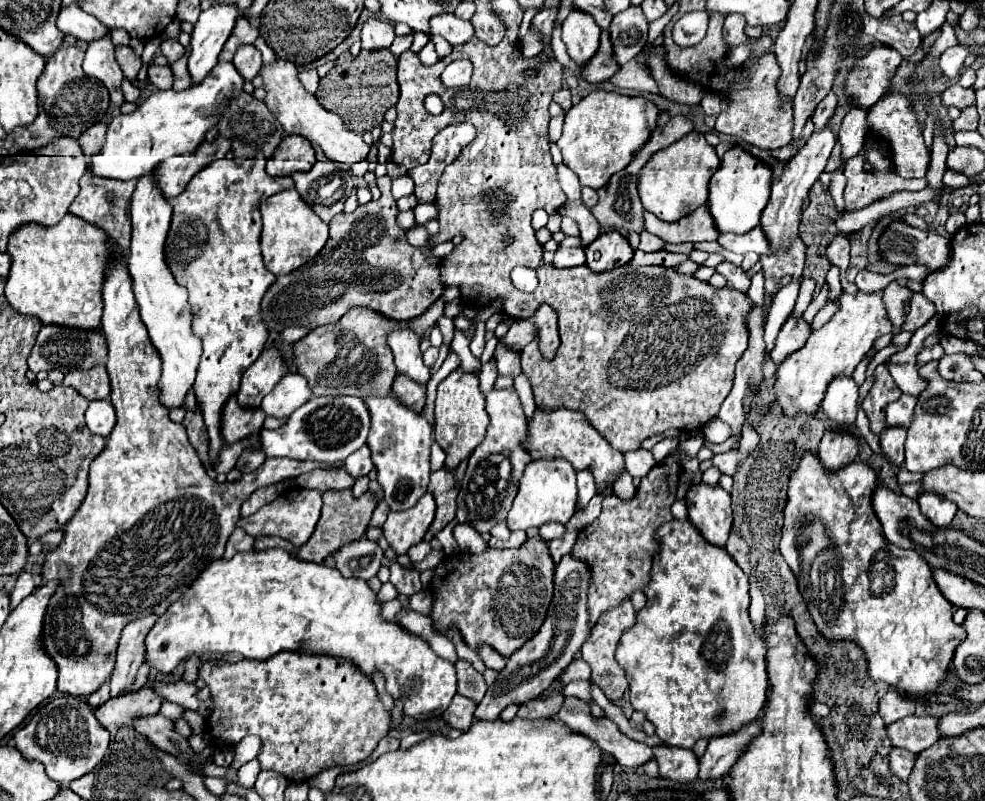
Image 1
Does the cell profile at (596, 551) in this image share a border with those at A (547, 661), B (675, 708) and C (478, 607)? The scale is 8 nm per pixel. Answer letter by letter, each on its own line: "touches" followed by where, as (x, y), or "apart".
A: touches (588, 586)
B: touches (658, 553)
C: apart

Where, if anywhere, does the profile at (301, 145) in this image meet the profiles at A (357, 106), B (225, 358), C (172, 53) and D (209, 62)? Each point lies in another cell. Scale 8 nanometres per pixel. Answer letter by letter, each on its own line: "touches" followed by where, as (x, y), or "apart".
A: apart
B: touches (271, 174)
C: apart
D: apart

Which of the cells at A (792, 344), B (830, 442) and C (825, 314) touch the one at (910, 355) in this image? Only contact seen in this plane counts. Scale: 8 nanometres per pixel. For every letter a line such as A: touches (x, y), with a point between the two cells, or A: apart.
A: apart
B: apart
C: apart

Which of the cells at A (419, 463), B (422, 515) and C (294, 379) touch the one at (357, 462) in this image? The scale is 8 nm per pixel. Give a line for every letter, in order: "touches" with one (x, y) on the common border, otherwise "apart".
A: touches (370, 454)
B: apart
C: apart

